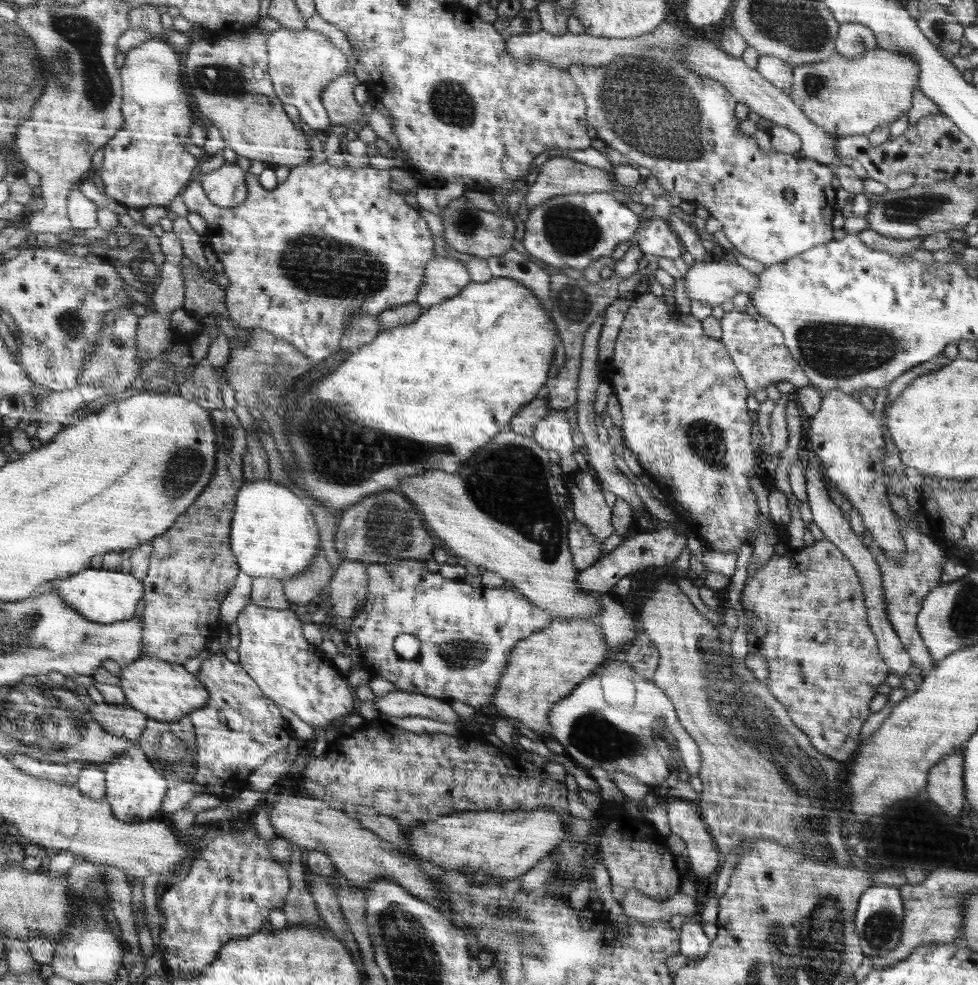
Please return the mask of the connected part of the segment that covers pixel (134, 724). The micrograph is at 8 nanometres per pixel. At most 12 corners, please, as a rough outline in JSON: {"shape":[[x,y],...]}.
{"shape":[[104,702],[96,718],[115,735],[140,741],[149,716]]}

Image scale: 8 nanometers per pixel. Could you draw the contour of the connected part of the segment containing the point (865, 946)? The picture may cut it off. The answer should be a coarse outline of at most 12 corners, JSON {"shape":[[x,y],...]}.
{"shape":[[871,886],[861,896],[857,931],[868,957],[901,941],[899,888]]}

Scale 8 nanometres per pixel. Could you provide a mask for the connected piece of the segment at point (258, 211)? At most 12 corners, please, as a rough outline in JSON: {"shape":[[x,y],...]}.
{"shape":[[386,170],[250,173],[190,212],[228,311],[310,362],[417,300],[434,242]]}

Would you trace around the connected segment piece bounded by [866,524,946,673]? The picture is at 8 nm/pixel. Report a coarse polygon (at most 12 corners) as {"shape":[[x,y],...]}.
{"shape":[[912,524],[901,525],[901,560],[875,542],[889,621],[913,664],[935,661],[917,614],[942,584],[946,556]]}

